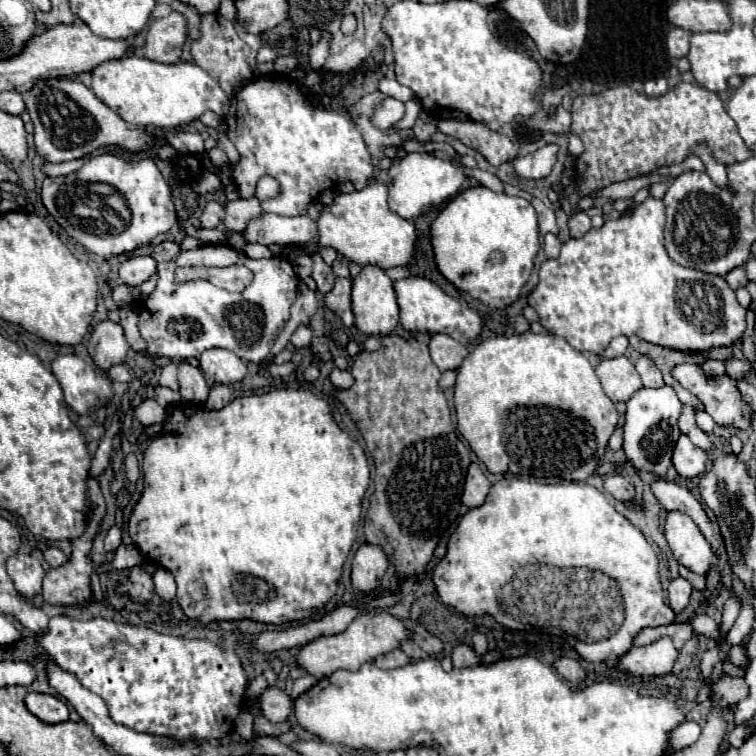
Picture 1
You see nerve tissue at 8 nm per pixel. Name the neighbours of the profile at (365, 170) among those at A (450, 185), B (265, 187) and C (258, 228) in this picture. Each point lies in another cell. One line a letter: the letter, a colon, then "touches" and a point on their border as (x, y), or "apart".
A: apart
B: touches (274, 179)
C: touches (286, 215)

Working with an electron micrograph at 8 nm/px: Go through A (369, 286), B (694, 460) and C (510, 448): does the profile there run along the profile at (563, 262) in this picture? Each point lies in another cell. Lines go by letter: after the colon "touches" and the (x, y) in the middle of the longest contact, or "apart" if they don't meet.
A: apart
B: apart
C: touches (569, 343)

